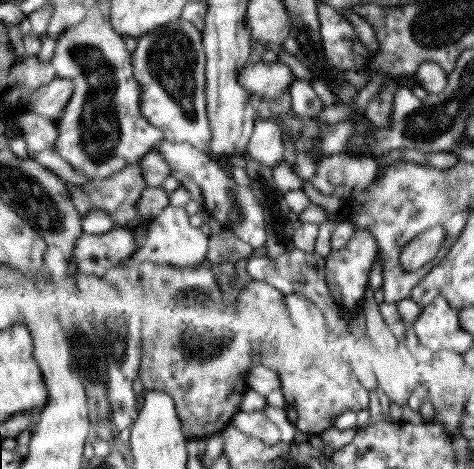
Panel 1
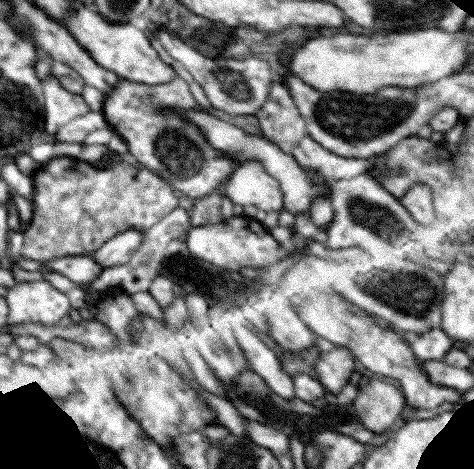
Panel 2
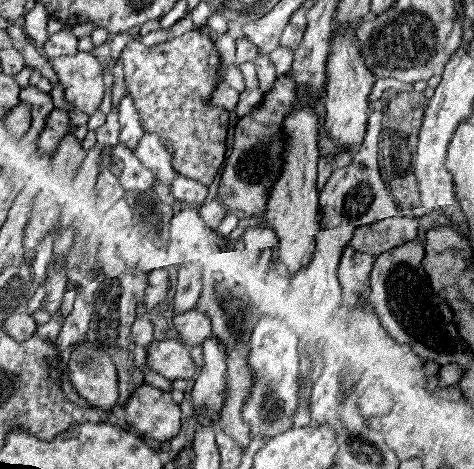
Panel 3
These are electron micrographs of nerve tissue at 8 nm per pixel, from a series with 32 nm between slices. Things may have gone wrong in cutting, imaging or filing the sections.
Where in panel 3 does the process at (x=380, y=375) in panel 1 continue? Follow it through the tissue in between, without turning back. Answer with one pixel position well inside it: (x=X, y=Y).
(x=82, y=76)

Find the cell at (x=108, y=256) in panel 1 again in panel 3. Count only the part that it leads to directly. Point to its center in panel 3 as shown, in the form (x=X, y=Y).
(x=375, y=238)

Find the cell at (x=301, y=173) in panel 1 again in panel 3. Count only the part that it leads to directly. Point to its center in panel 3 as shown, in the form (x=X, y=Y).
(x=157, y=285)

